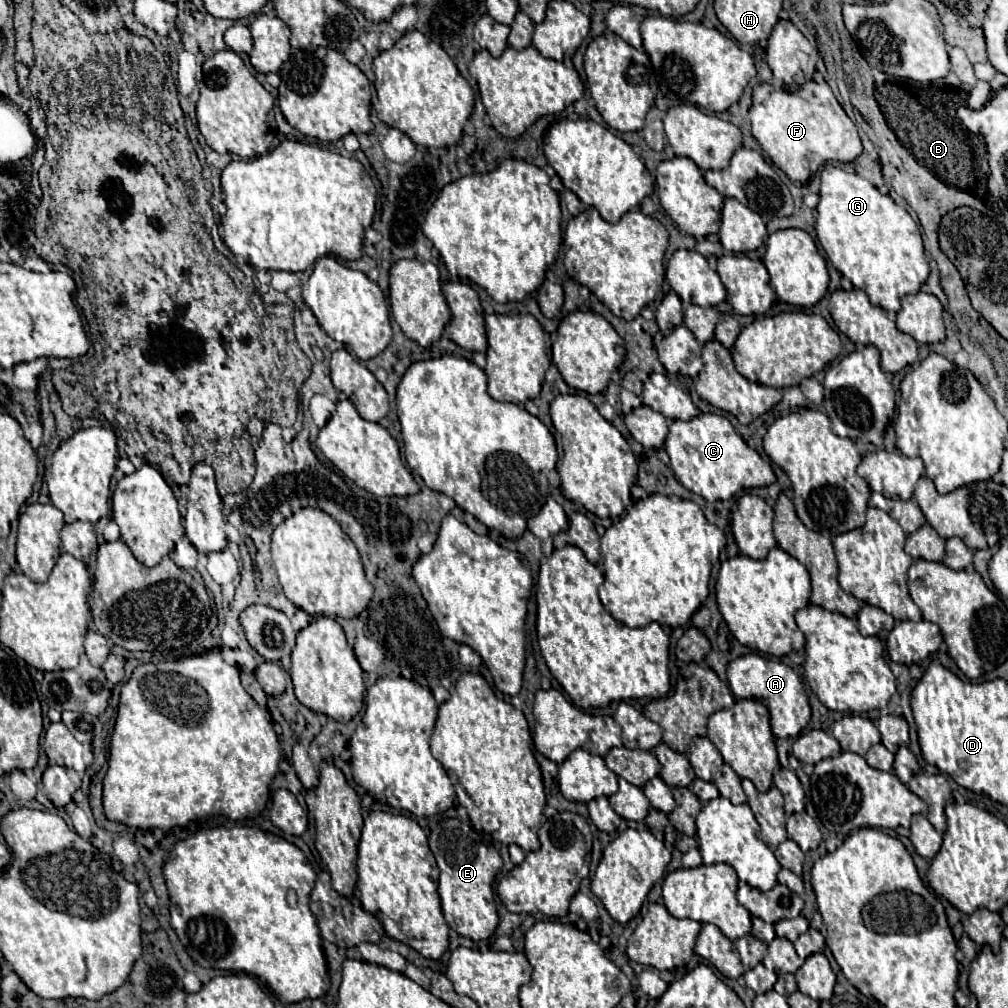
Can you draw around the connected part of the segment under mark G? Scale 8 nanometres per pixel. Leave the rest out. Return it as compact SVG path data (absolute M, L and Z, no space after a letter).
M833 164L821 172L821 192L817 206L817 240L827 258L857 290L865 290L871 304L897 312L901 298L917 294L929 276L929 262L923 252L921 230L903 206L881 194L871 182L849 174Z

